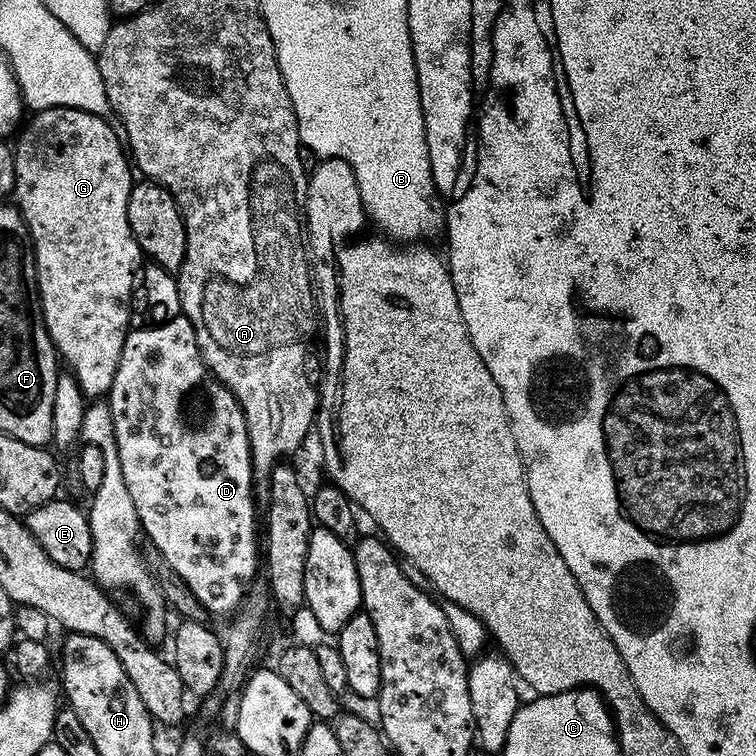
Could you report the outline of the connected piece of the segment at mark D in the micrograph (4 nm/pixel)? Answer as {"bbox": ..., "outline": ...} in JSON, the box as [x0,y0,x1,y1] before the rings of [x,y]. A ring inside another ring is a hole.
{"bbox":[106,315,262,617],"outline":[[[184,315],[175,316],[170,322],[156,324],[152,328],[133,327],[129,331],[122,346],[122,358],[118,362],[118,370],[114,374],[114,382],[112,389],[108,391],[106,403],[113,416],[114,438],[118,442],[118,462],[122,462],[122,478],[126,478],[126,490],[130,490],[130,498],[134,498],[134,510],[138,510],[140,527],[147,543],[149,540],[160,551],[161,558],[172,567],[173,574],[192,591],[193,598],[206,611],[213,612],[216,616],[225,615],[224,617],[235,613],[236,609],[244,603],[244,597],[252,587],[253,580],[257,579],[258,565],[262,560],[262,548],[258,543],[258,512],[256,516],[256,504],[252,501],[254,473],[250,442],[244,415],[234,394],[230,394],[228,388],[210,378],[204,360],[200,357],[194,326]]]}

